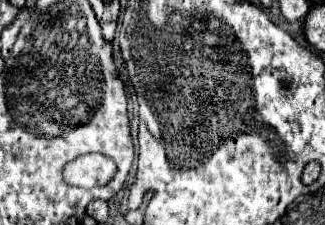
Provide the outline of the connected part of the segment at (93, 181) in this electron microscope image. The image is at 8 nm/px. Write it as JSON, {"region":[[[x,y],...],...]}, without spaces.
{"region":[[[81,156],[63,168],[63,180],[85,190],[105,186],[113,180],[117,166],[107,156]]]}

